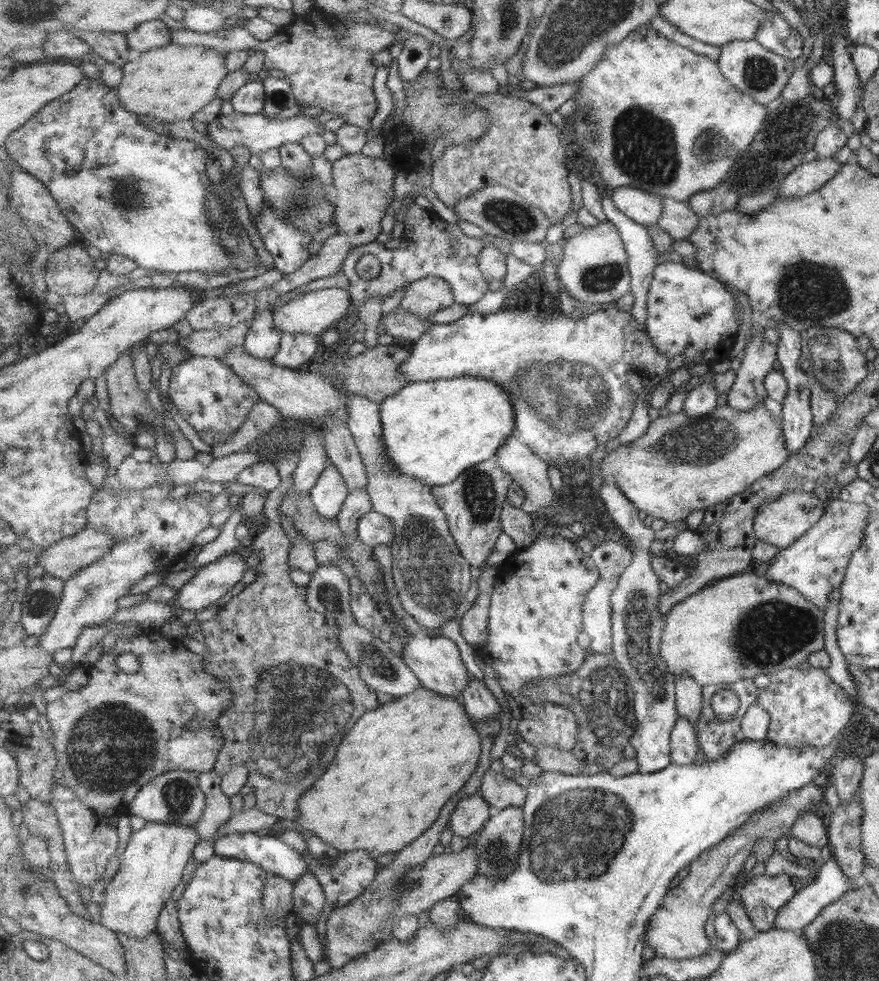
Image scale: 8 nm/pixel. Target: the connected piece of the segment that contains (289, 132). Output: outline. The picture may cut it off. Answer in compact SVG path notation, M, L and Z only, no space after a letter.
M235 111L228 115L219 115L207 124L206 130L208 130L207 135L226 151L233 150L234 146L246 146L252 154L260 155L269 148L279 148L292 142L301 143L310 134L323 134L327 131L324 123L319 123L313 118L297 114L289 119L278 120L267 117L264 113L243 114Z

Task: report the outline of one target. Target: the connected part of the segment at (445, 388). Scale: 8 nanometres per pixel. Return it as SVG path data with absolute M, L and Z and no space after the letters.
M467 375L411 383L380 404L383 438L392 463L402 473L418 478L431 488L451 484L468 468L496 458L498 450L516 430L515 411L509 392L485 377Z

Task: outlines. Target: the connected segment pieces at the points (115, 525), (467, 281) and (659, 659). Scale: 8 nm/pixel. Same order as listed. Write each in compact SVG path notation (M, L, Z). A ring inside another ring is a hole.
M116 474L105 477L102 489L97 489L89 505L88 519L97 530L112 534L115 538L115 546L91 567L81 569L79 573L66 580L61 604L58 606L49 628L38 636L38 644L41 648L48 650L51 654L61 648L73 649L84 628L89 627L93 630L99 627L99 624L108 621L120 609L117 606L117 598L129 594L129 590L135 584L139 584L139 580L143 580L147 574L155 572L158 566L172 566L183 560L184 552L195 546L195 538L199 536L199 532L203 532L211 524L211 518L213 518L208 505L210 500L203 502L195 497L192 501L178 502L169 497L170 489L172 489L170 484L154 484L145 490L131 490L122 484Z
M415 203L408 208L403 224L404 230L400 238L401 244L397 247L397 249L387 250L383 244L373 241L369 244L358 246L350 251L348 258L343 264L342 272L345 274L345 277L350 280L350 288L348 292L350 293L353 306L358 306L360 310L362 306L365 306L365 304L368 301L371 301L371 299L387 298L401 287L405 287L405 285L409 285L409 283L411 285L416 281L428 277L445 279L445 281L453 287L453 295L455 296L455 300L460 304L469 306L480 302L481 298L484 298L485 294L489 292L489 282L485 280L484 274L480 270L480 263L478 262L481 251L485 249L485 242L483 242L483 240L467 236L467 234L459 228L457 223L446 222L445 220L439 218L433 210L423 209ZM366 254L376 255L382 267L379 275L372 280L363 280L363 278L355 272L355 266L357 266L359 258Z
M614 482L603 483L599 496L609 512L609 518L622 528L635 549L632 563L621 575L612 594L613 654L625 671L628 686L636 694L634 710L637 724L631 729L631 745L637 751L639 772L651 774L665 770L673 763L671 734L679 717L676 707L676 676L660 653L667 614L660 610L663 593L659 586L662 580L653 570L653 557L649 554L649 548L655 540L656 525L647 527L647 524L643 524L639 518L639 509Z

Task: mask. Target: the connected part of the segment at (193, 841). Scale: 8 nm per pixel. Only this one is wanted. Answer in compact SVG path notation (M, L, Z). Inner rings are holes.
M149 821L142 829L133 832L121 856L121 865L115 876L105 888L104 905L101 907L100 923L117 934L129 938L142 939L157 933L161 911L173 896L173 890L181 884L185 868L193 858L193 850L200 841L198 831L183 823L158 823Z

